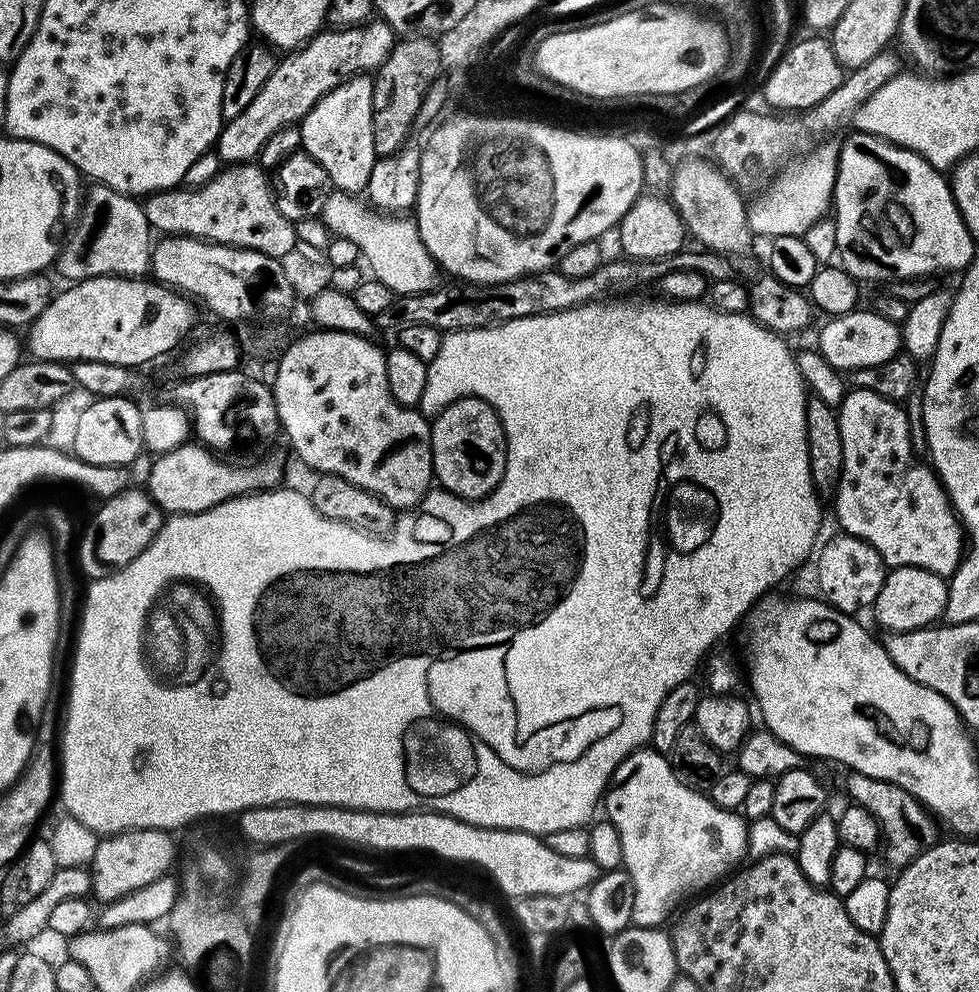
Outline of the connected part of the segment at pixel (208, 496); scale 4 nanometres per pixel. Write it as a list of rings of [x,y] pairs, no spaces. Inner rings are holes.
[[[196,442],[159,453],[148,472],[146,491],[165,513],[183,514],[205,512],[222,502],[235,500],[238,496],[277,487],[278,480],[268,464],[260,464],[257,468],[235,468],[232,464],[223,464],[219,459],[223,460]]]

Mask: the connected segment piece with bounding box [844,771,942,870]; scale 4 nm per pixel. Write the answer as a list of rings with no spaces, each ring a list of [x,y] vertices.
[[[849,771],[844,780],[844,788],[848,791],[848,800],[859,808],[864,808],[874,817],[880,827],[882,837],[882,853],[884,860],[893,870],[905,868],[914,858],[918,858],[927,848],[932,848],[941,839],[941,825],[937,817],[914,798],[902,786],[894,782],[886,782],[882,778],[870,778],[861,772]]]

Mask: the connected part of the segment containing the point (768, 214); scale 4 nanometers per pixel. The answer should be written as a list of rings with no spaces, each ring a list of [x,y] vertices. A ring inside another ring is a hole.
[[[820,142],[803,156],[783,165],[774,179],[759,193],[756,201],[748,204],[748,224],[757,237],[771,238],[774,236],[804,236],[823,218],[829,215],[834,201],[832,195],[836,189],[836,171],[840,161],[837,145],[832,142]]]

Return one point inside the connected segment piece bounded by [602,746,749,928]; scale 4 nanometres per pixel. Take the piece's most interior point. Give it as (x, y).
(676, 841)

